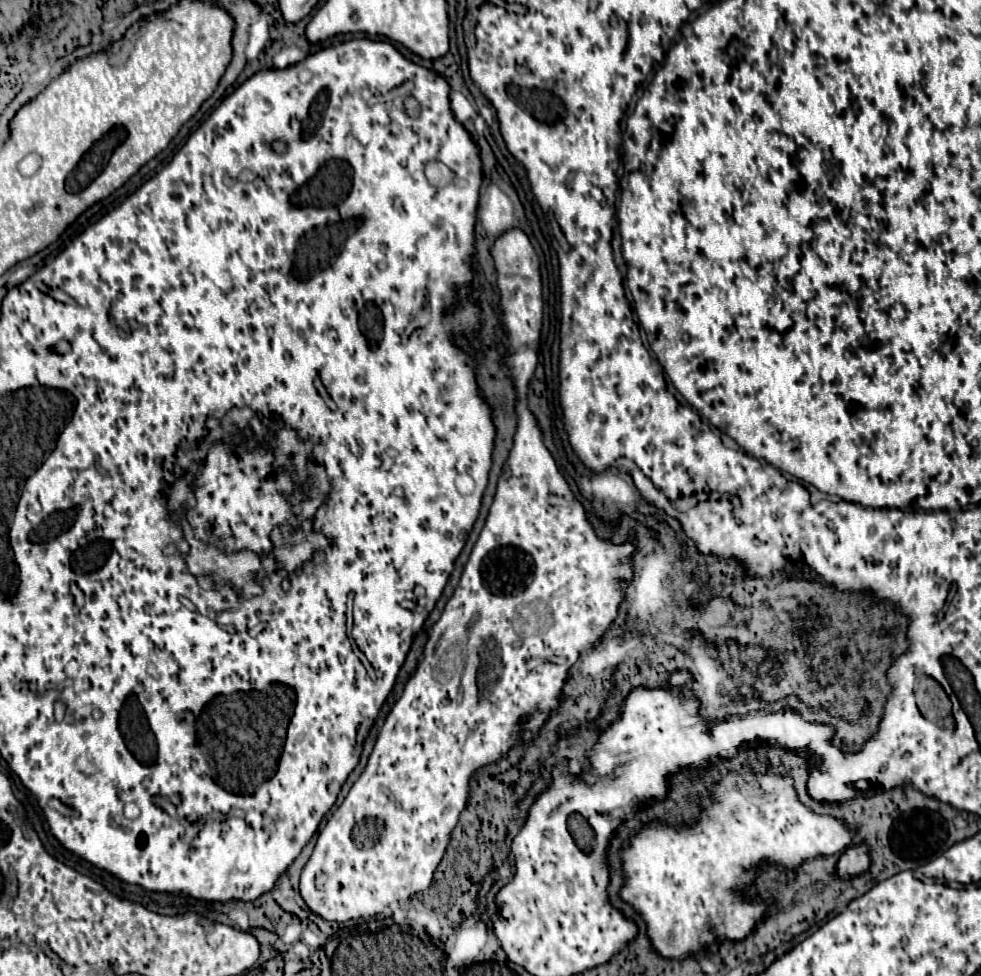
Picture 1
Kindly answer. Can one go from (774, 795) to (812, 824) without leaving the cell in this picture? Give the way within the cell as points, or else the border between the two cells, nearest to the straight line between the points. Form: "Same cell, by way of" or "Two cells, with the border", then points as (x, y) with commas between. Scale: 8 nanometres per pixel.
Same cell, by way of (784, 796)

